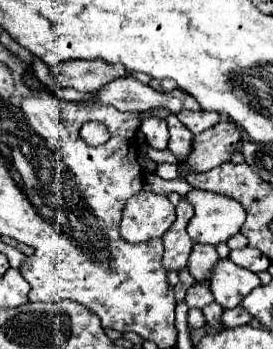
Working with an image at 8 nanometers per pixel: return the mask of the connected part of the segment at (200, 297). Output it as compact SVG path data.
M195 282L189 290L187 290L187 298L185 298L185 304L189 308L203 308L207 304L211 304L213 298L211 298L211 290L209 290L209 282Z

